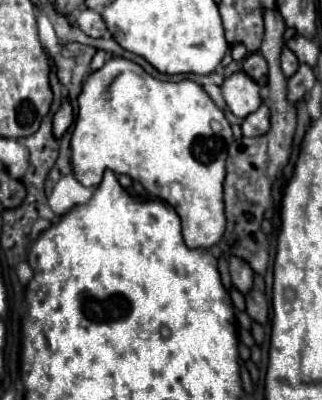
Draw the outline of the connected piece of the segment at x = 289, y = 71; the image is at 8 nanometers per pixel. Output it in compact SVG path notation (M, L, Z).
M285 47L283 53L281 53L281 69L283 69L285 77L291 77L297 71L297 67L299 67L299 61L297 61L295 53Z

